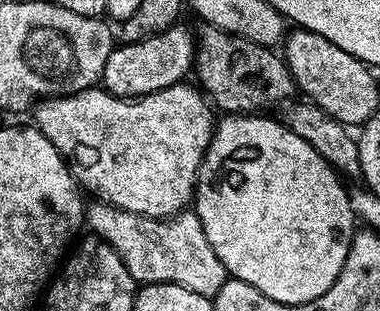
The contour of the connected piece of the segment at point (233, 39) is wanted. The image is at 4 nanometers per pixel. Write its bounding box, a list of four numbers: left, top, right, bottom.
[194,27,297,115]

